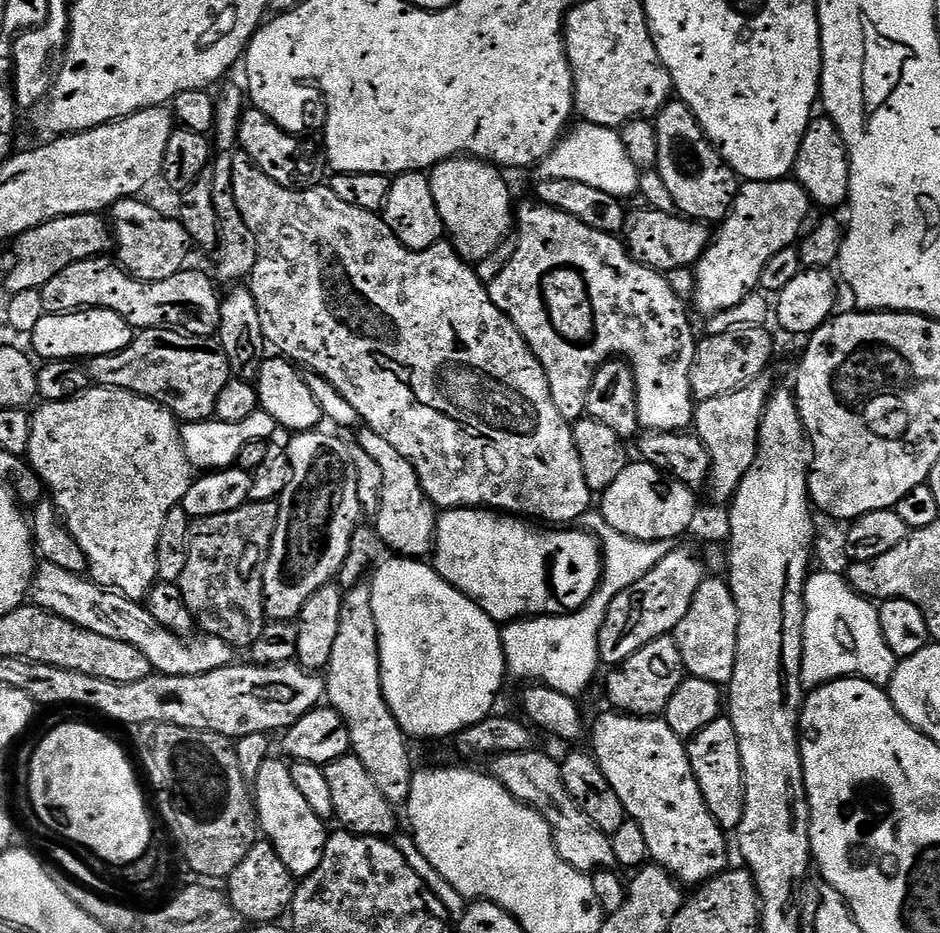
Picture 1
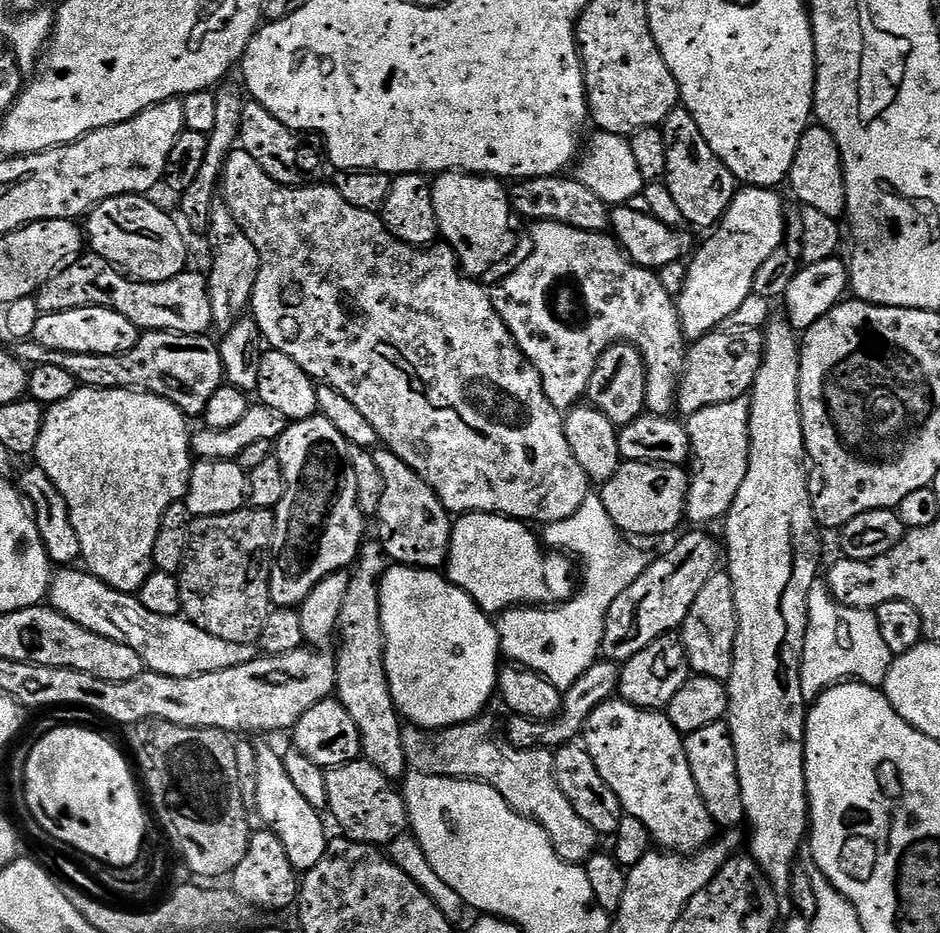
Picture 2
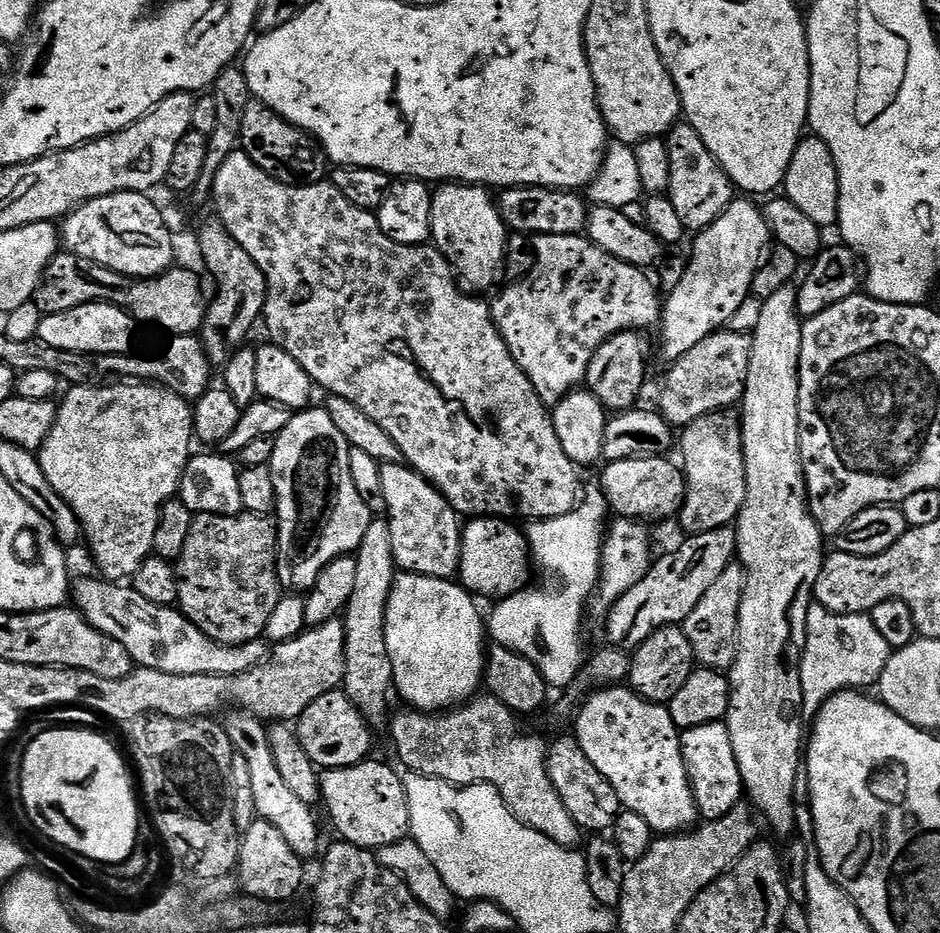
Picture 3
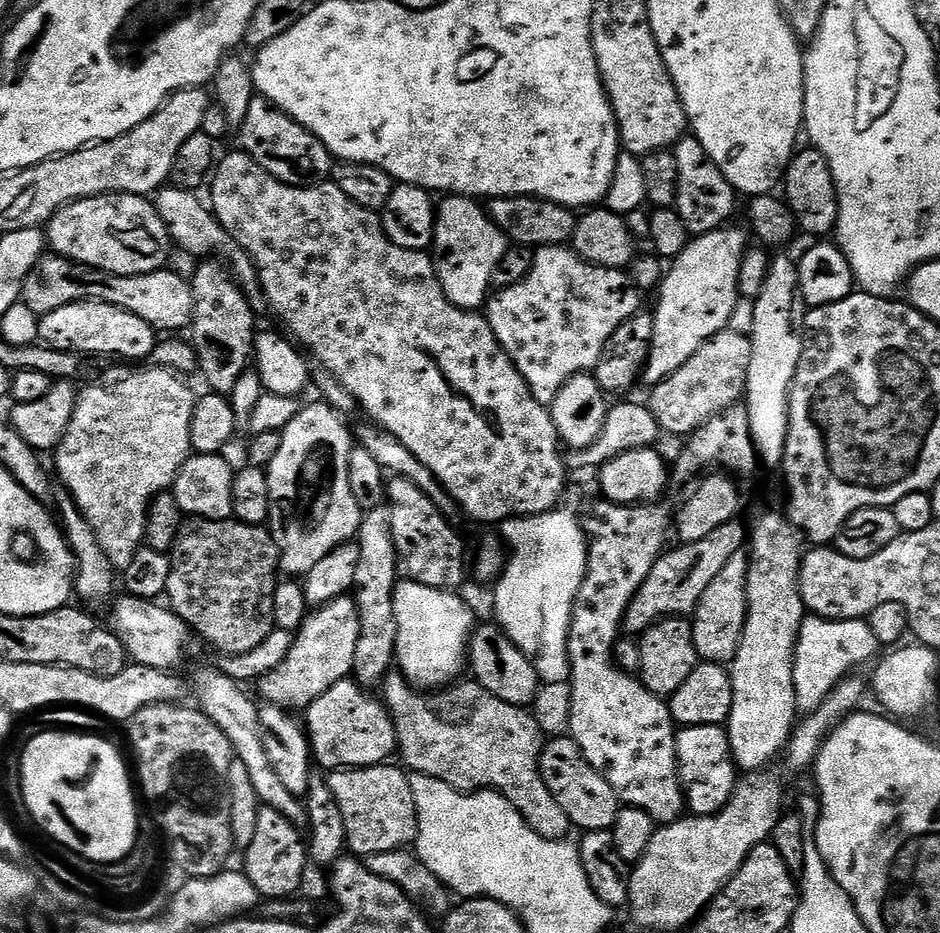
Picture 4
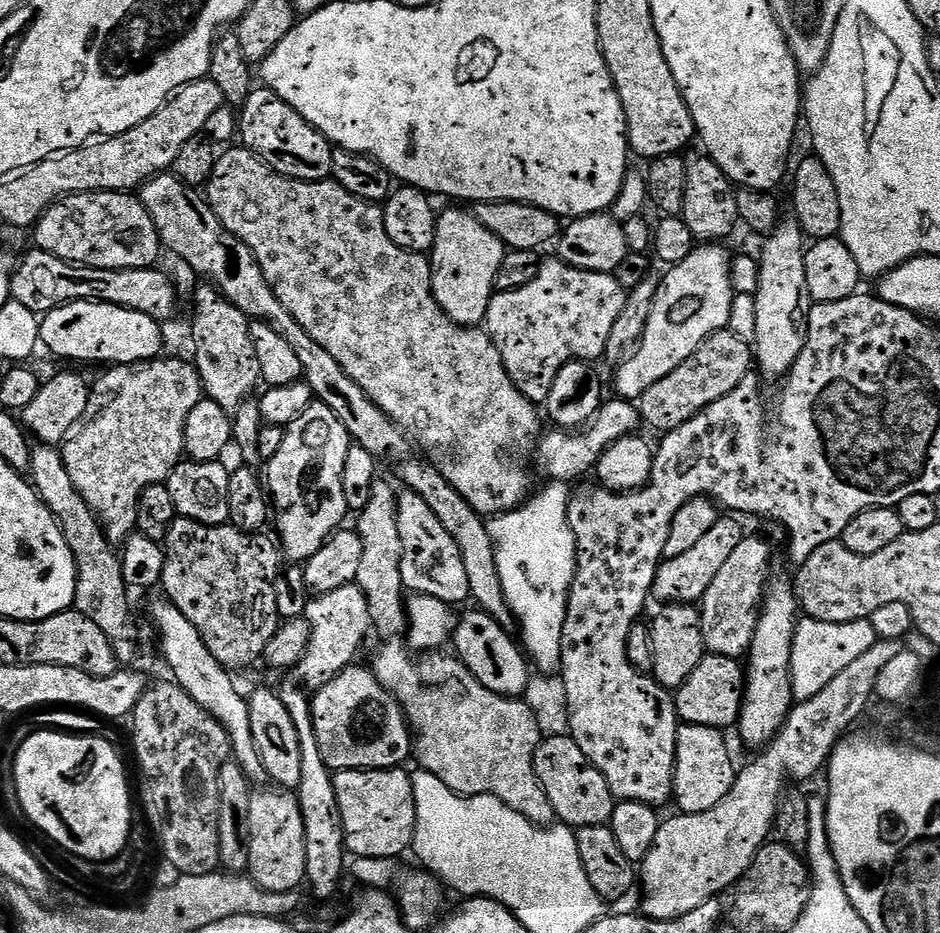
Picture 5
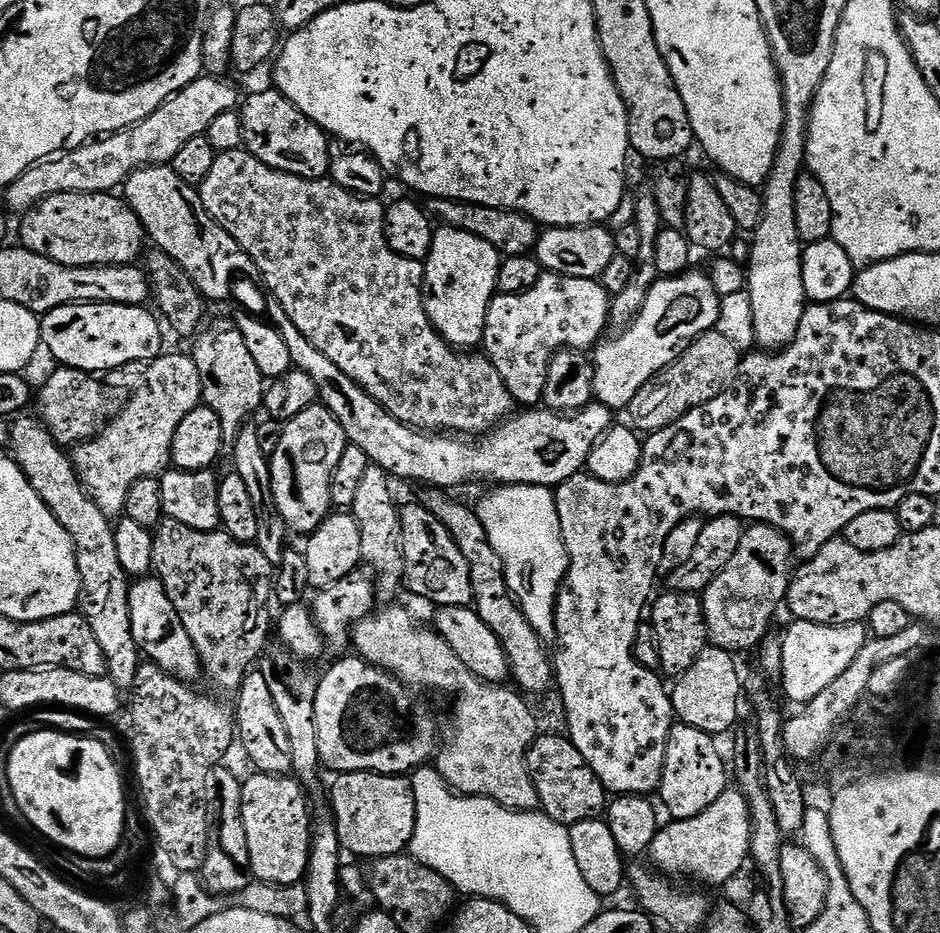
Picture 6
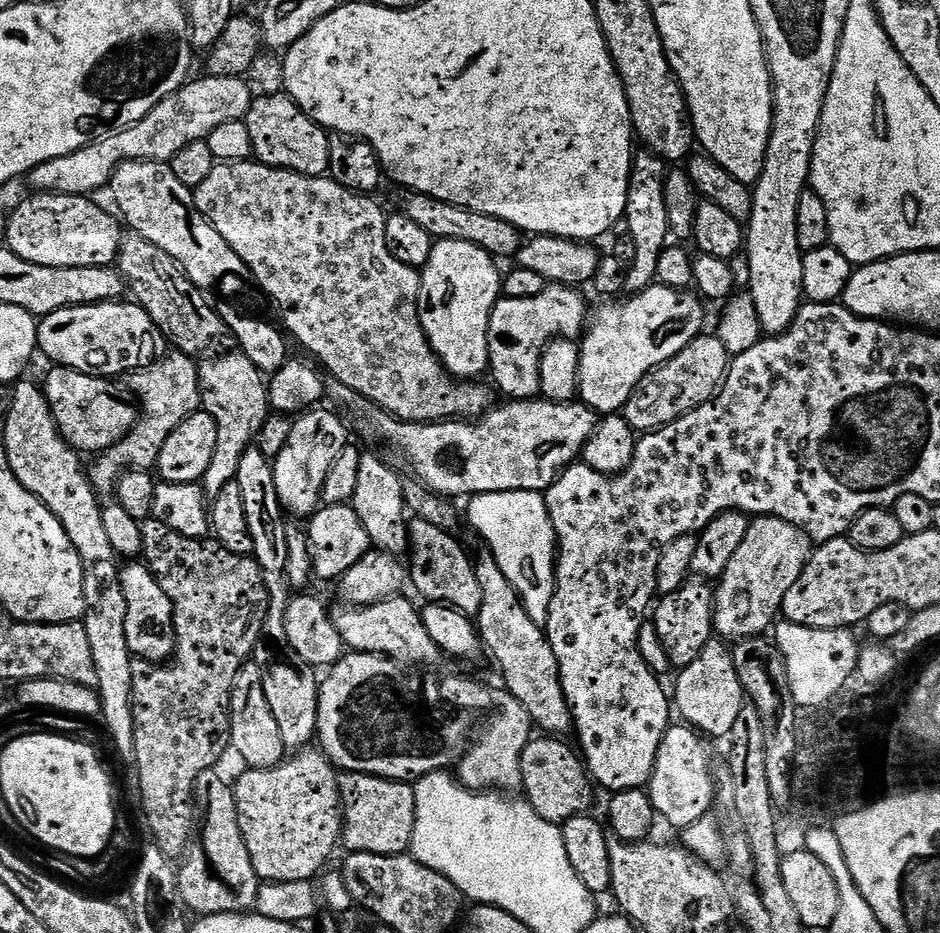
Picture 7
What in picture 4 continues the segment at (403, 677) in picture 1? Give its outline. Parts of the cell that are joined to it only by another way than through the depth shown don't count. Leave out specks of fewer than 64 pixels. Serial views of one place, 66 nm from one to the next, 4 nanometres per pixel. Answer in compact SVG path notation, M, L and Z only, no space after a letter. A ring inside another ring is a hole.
M401 579L396 585L394 598L394 618L396 619L396 659L395 667L401 676L421 690L439 690L461 679L460 671L465 671L468 658L468 638L474 631L472 612L462 597L446 588L422 586L413 580Z

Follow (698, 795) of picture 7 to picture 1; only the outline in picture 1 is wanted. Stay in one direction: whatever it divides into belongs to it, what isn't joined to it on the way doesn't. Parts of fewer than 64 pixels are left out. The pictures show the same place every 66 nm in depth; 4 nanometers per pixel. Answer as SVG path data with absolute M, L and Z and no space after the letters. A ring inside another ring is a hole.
M720 715L710 722L710 726L691 737L686 747L694 778L698 778L698 790L702 790L702 798L706 798L710 814L714 814L721 828L739 829L744 813L744 771L742 754L738 750L738 734L734 734L734 722L727 715Z

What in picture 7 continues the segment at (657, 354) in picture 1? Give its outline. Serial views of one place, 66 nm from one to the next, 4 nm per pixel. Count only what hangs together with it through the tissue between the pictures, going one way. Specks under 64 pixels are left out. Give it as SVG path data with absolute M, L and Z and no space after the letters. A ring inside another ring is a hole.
M549 283L542 290L542 294L534 294L534 298L501 298L497 300L496 305L492 308L492 313L490 314L490 330L488 331L488 367L490 369L490 376L496 379L495 387L498 389L500 387L501 397L507 398L509 401L514 400L534 400L540 396L540 359L542 358L542 350L547 346L552 340L559 340L561 338L576 338L585 331L586 325L590 320L590 307L579 296L577 289L575 287L568 287L564 284Z

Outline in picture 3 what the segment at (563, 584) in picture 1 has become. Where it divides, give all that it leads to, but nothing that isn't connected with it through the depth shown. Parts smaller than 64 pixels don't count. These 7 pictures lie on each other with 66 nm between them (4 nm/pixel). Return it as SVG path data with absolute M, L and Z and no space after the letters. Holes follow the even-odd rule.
M472 518L460 533L460 571L458 580L473 597L512 596L525 587L530 549L525 533L504 518Z

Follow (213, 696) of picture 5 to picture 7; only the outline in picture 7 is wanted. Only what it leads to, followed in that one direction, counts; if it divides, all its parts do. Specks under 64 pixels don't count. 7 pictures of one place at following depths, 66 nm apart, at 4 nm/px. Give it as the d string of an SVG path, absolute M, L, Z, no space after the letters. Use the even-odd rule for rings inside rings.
M144 562L125 563L120 570L120 584L124 587L126 598L128 649L133 657L142 660L167 661L176 651L176 627L172 621L172 603L170 598L166 598L166 590L162 590L155 574Z

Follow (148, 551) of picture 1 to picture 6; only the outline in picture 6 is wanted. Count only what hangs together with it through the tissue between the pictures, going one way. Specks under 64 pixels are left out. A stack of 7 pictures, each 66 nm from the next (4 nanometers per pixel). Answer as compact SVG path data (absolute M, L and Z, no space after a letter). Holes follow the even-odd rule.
M161 354L154 360L127 364L124 368L107 373L106 384L109 389L129 388L132 391L132 400L126 401L124 409L112 421L109 419L91 440L75 445L71 449L70 455L74 470L86 490L86 494L96 503L98 510L102 510L102 514L106 514L109 518L120 518L124 516L124 507L126 498L130 494L130 486L134 486L134 482L138 482L138 478L159 477L171 465L174 433L178 430L182 418L186 418L186 414L190 414L190 410L201 407L202 382L198 374L198 366L192 360L191 355L167 356L167 354Z

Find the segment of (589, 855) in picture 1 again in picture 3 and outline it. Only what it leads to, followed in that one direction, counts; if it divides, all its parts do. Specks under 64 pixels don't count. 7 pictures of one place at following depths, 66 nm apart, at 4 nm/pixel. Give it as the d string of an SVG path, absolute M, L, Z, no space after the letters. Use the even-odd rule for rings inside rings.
M477 694L471 700L439 714L403 710L391 717L390 733L392 744L396 747L396 756L409 772L417 772L430 776L433 780L445 780L447 784L467 786L469 784L488 784L506 802L506 806L528 828L538 830L550 842L563 848L575 849L582 837L582 829L574 818L570 818L570 810L562 806L562 798L558 798L558 790L550 782L548 773L548 744L536 736L524 736L520 729L517 713L508 709L501 700L491 694Z

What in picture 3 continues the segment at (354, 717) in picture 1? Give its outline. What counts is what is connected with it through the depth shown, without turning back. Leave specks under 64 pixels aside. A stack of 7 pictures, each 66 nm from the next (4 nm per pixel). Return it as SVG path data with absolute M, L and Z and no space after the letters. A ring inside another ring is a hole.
M384 518L373 519L355 553L358 575L354 581L354 594L350 594L342 619L346 630L346 666L342 690L354 702L373 730L387 729L390 724L388 691L393 691L390 654L386 646L386 606L390 590L396 581L398 569L390 546L390 530Z

